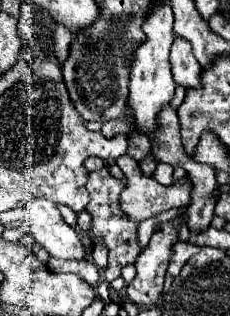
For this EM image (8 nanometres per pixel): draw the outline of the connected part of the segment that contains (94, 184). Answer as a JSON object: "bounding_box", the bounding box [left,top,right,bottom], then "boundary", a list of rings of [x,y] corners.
{"bounding_box":[86,167,140,282],"boundary":[[[107,167],[89,173],[86,189],[90,192],[90,204],[88,212],[92,214],[92,230],[90,238],[96,242],[96,238],[102,238],[108,246],[108,268],[104,270],[104,280],[112,282],[120,276],[120,270],[126,264],[132,264],[136,256],[140,254],[140,246],[136,242],[136,224],[120,210],[118,198],[124,190],[124,184],[112,176]]]}

